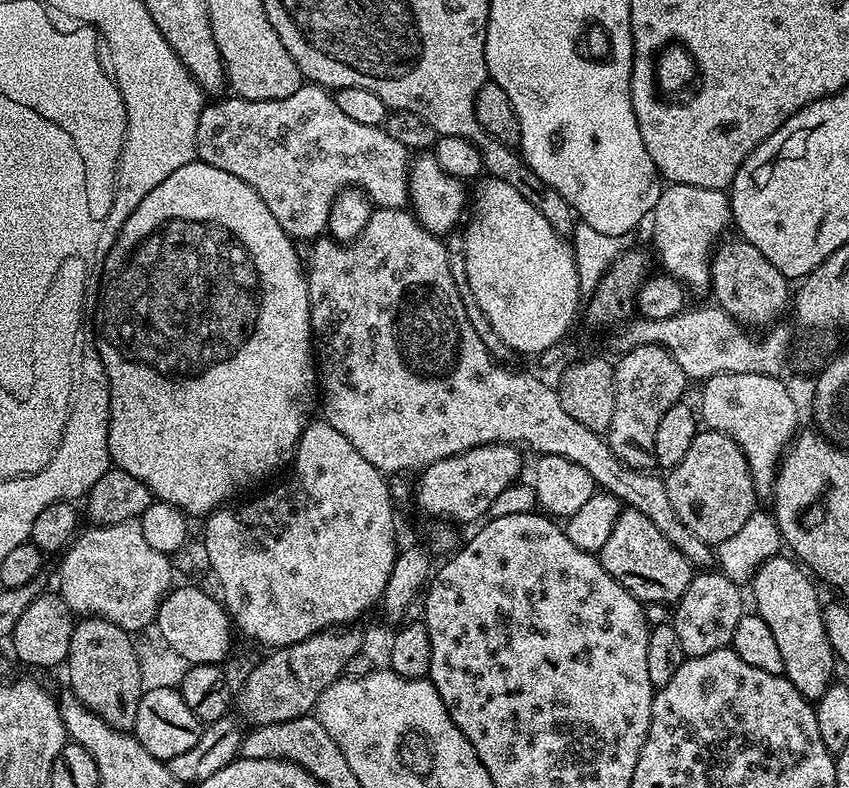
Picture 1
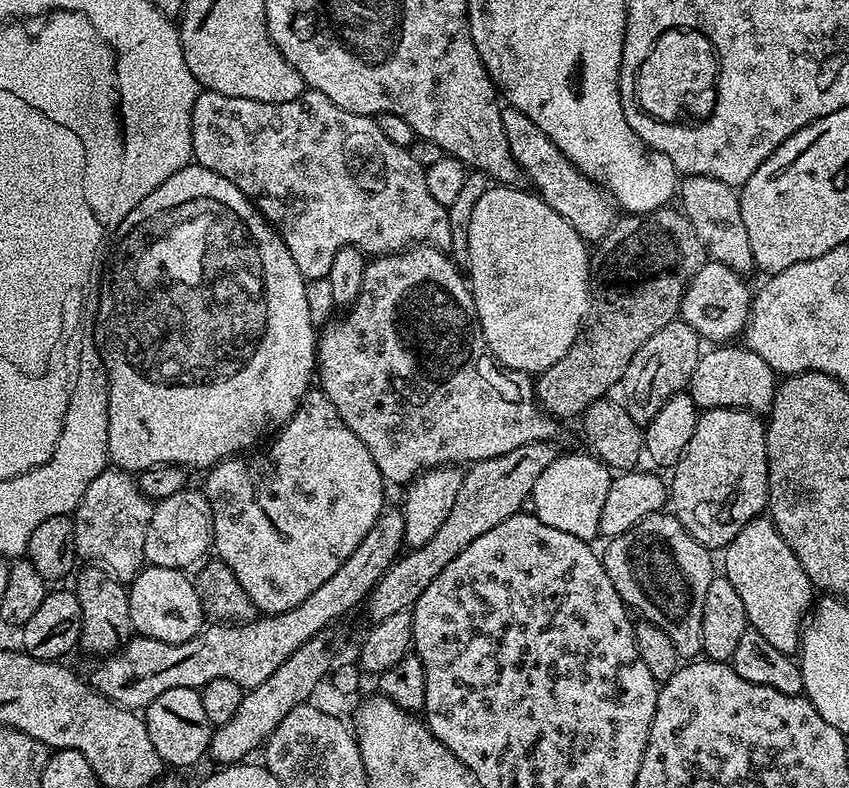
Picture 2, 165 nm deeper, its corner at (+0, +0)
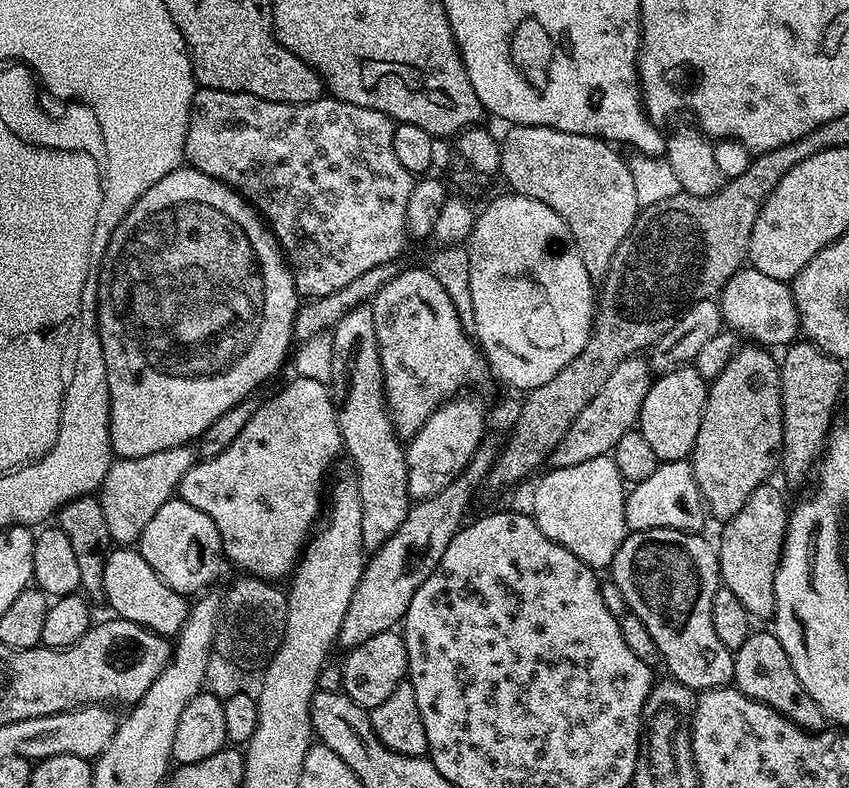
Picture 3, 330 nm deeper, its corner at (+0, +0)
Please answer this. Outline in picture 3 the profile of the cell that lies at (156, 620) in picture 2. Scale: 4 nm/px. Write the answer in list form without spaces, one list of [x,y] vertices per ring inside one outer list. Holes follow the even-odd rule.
[[[116,546],[109,551],[104,562],[104,587],[102,596],[108,599],[115,615],[122,620],[140,624],[159,636],[172,638],[186,622],[189,601],[178,594],[144,560],[144,555],[135,547]]]

